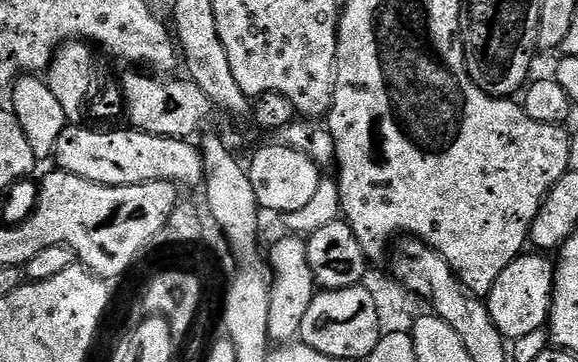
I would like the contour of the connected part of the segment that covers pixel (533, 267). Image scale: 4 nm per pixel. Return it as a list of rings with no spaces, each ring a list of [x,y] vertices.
[[[526,251],[522,256],[512,259],[496,283],[492,283],[484,300],[488,307],[488,315],[492,315],[492,323],[496,323],[496,331],[513,343],[538,330],[545,330],[550,320],[550,308],[554,302],[554,267],[555,262],[549,256],[538,251]]]

